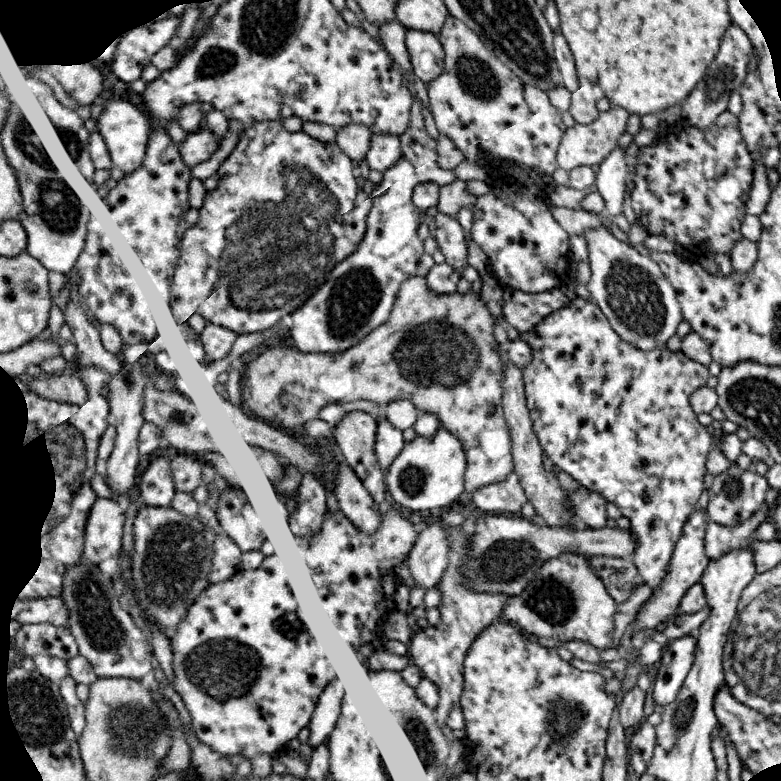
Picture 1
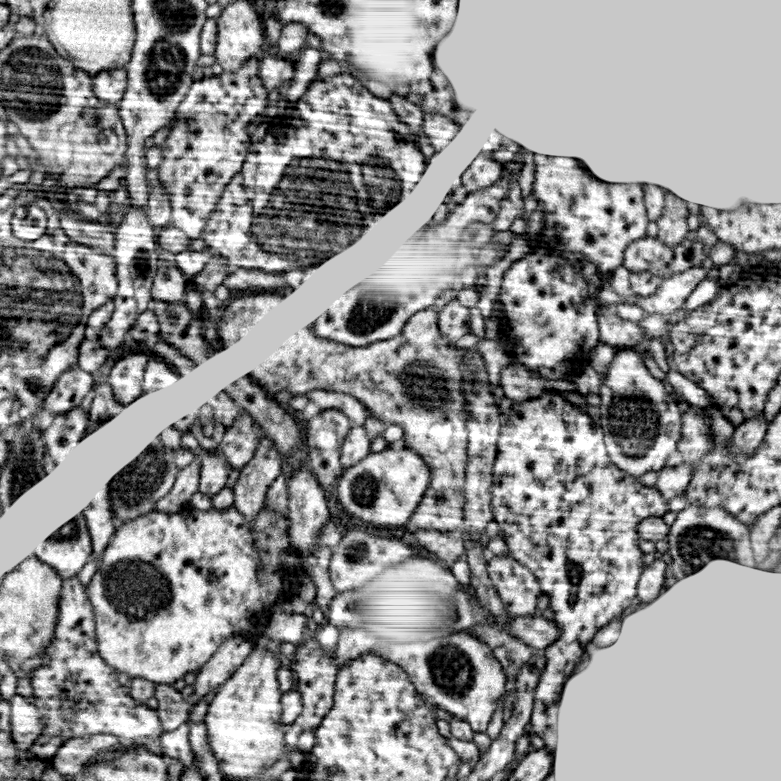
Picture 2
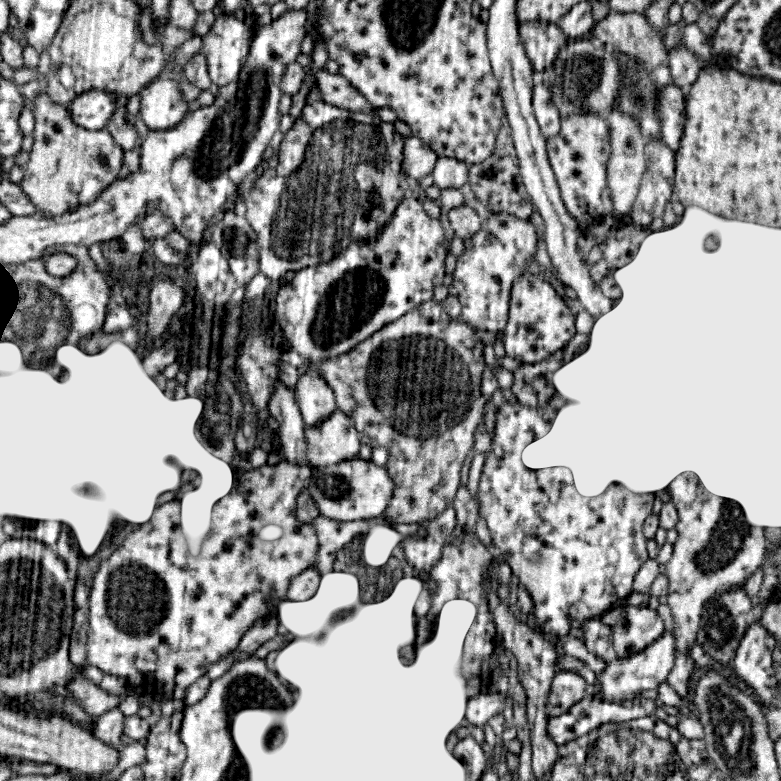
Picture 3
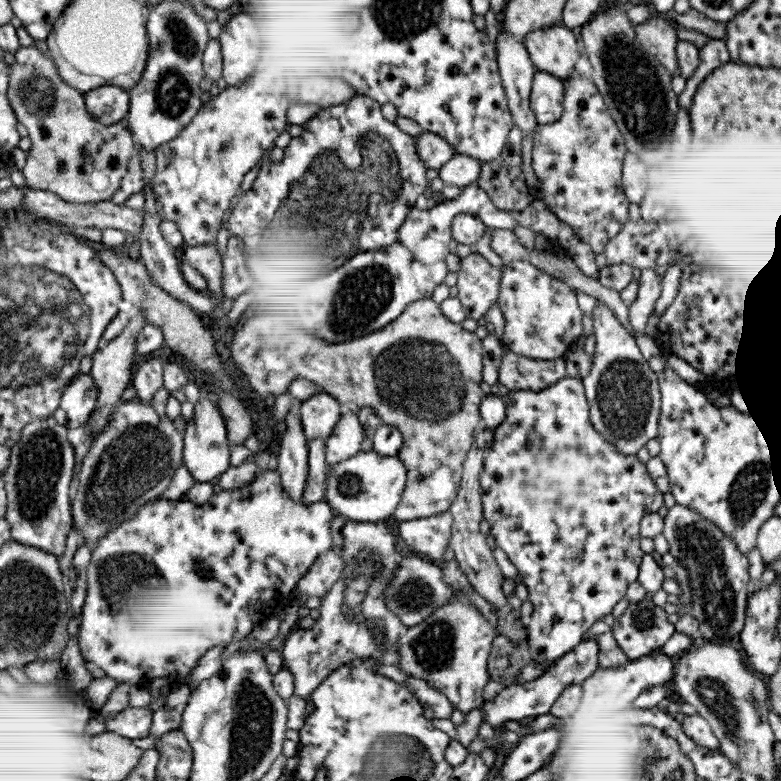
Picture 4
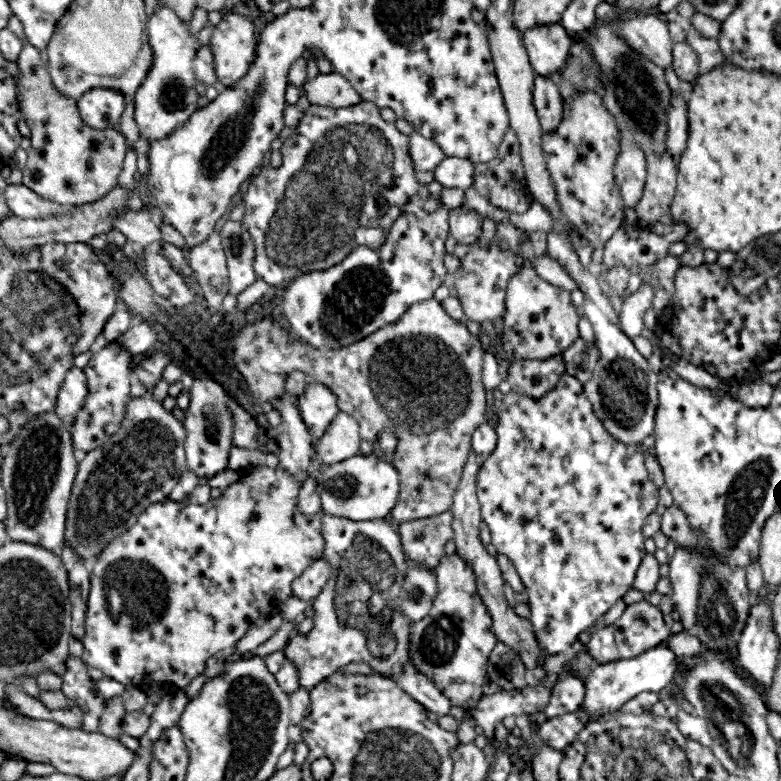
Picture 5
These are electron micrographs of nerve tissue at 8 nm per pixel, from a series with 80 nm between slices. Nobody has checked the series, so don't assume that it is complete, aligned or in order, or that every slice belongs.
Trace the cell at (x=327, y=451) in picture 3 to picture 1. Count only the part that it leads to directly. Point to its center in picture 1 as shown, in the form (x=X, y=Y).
(x=391, y=443)

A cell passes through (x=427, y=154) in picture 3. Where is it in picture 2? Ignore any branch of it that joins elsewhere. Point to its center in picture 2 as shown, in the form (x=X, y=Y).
(x=442, y=130)

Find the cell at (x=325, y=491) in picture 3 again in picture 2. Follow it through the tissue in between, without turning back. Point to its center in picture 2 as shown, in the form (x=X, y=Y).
(x=387, y=490)

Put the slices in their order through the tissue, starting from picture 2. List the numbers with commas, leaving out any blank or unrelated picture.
2, 1, 4, 5, 3

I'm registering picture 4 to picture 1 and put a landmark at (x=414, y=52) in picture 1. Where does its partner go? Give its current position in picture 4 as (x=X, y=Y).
(x=534, y=88)

